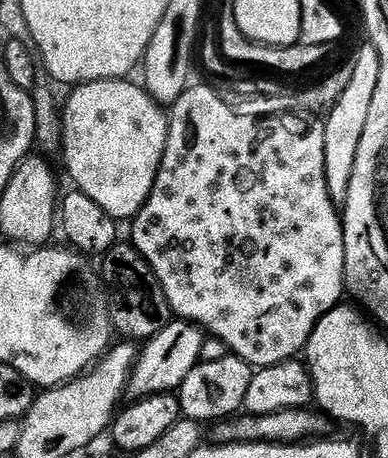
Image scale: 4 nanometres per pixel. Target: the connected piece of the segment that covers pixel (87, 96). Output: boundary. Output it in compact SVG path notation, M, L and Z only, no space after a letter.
M129 77L121 78L93 78L91 82L79 82L73 87L74 90L61 103L61 122L62 122L62 146L60 151L60 159L66 165L66 170L70 173L73 185L80 191L84 192L84 196L92 196L92 200L96 200L96 204L100 204L100 208L104 208L104 212L108 212L115 220L133 219L134 213L144 204L144 200L148 200L148 192L152 188L152 184L156 180L156 172L158 165L162 159L164 152L164 144L166 143L166 128L168 125L167 115L164 113L163 107L155 102L154 97L146 91L146 87L137 81L129 82Z

